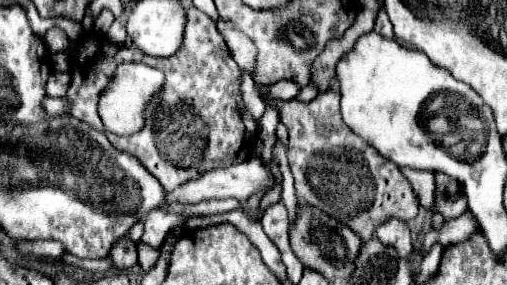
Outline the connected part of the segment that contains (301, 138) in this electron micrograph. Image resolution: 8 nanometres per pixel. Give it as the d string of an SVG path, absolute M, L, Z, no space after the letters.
M332 86L312 102L278 100L276 106L280 108L280 120L290 132L288 162L294 176L298 202L326 212L368 242L384 220L414 220L420 204L400 168L380 156L376 148L356 136L342 122L338 102L340 92Z

